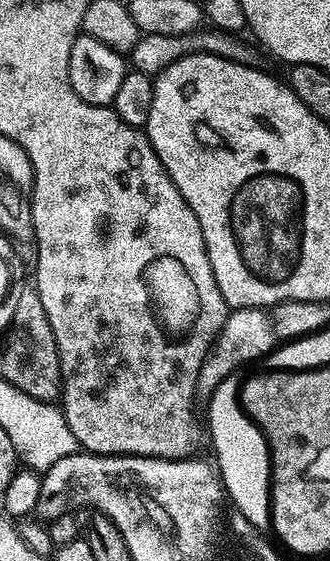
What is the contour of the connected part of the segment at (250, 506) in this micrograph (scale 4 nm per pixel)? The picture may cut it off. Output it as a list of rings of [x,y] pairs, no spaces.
[[[237,373],[229,374],[220,385],[209,395],[210,402],[210,438],[214,441],[214,454],[218,457],[216,469],[224,487],[227,499],[234,501],[236,509],[242,513],[242,518],[250,528],[258,532],[271,529],[270,517],[270,448],[266,444],[266,435],[259,430],[257,424],[251,420],[250,415],[242,409],[240,401],[240,378]]]

